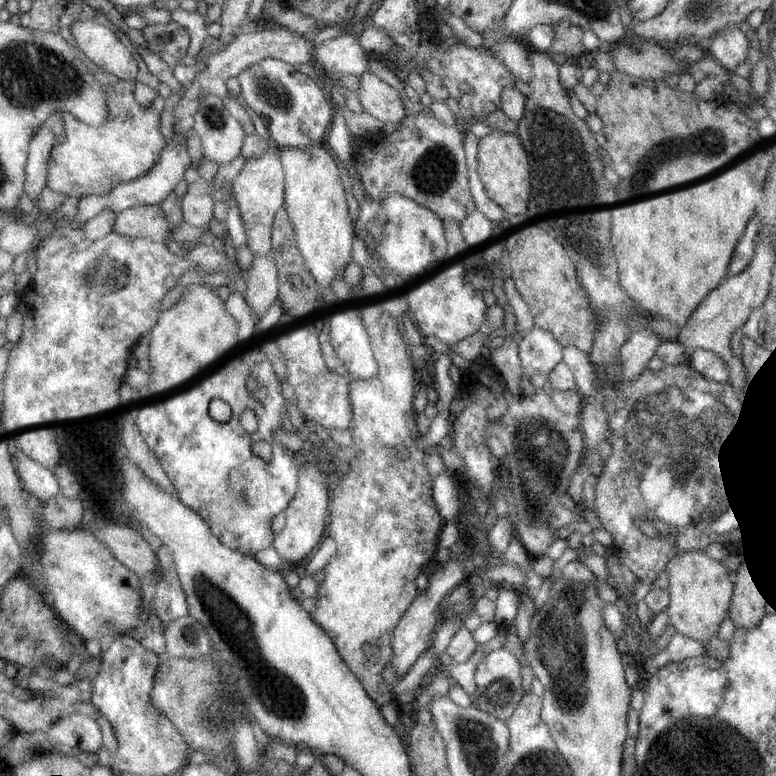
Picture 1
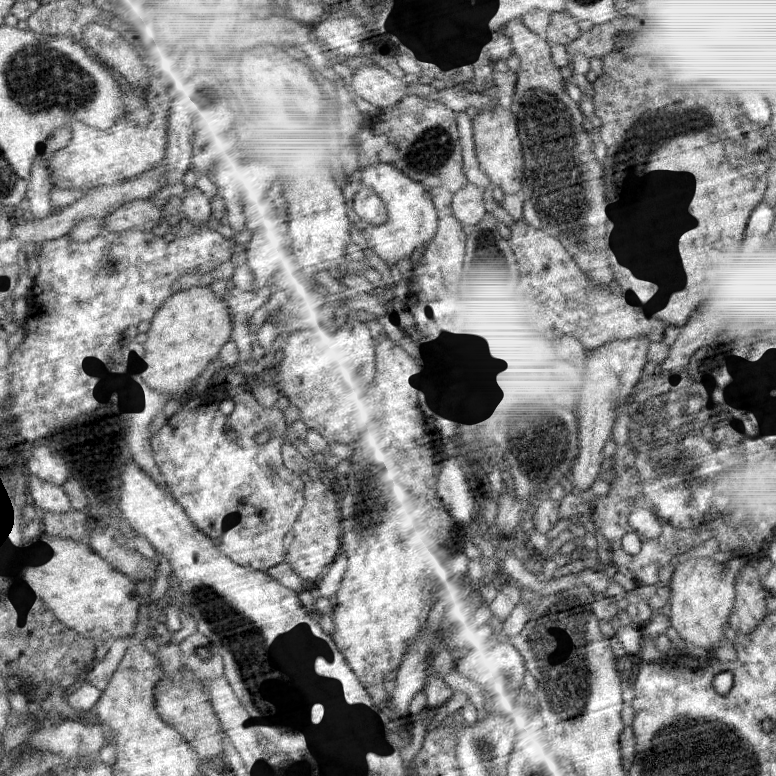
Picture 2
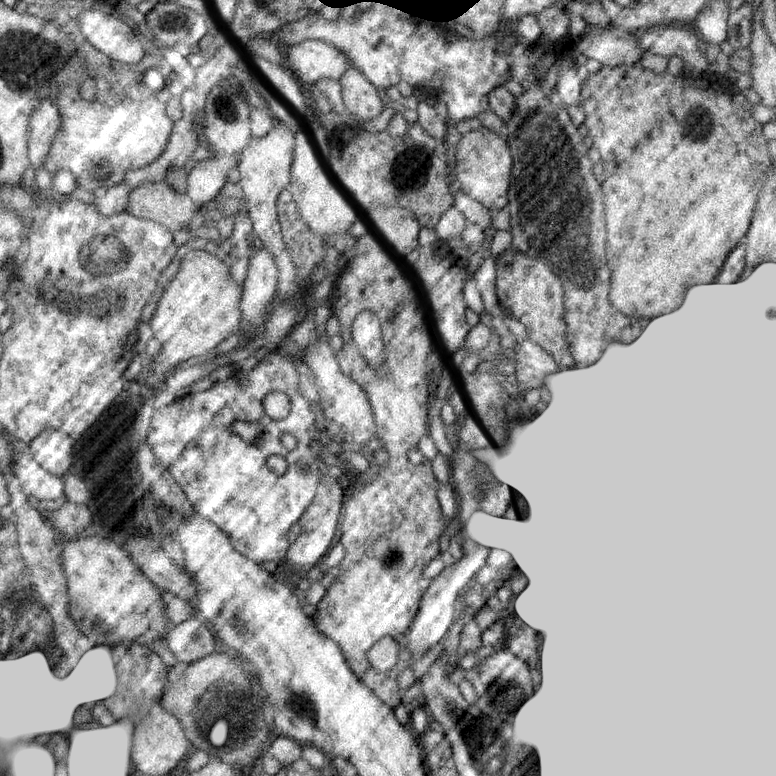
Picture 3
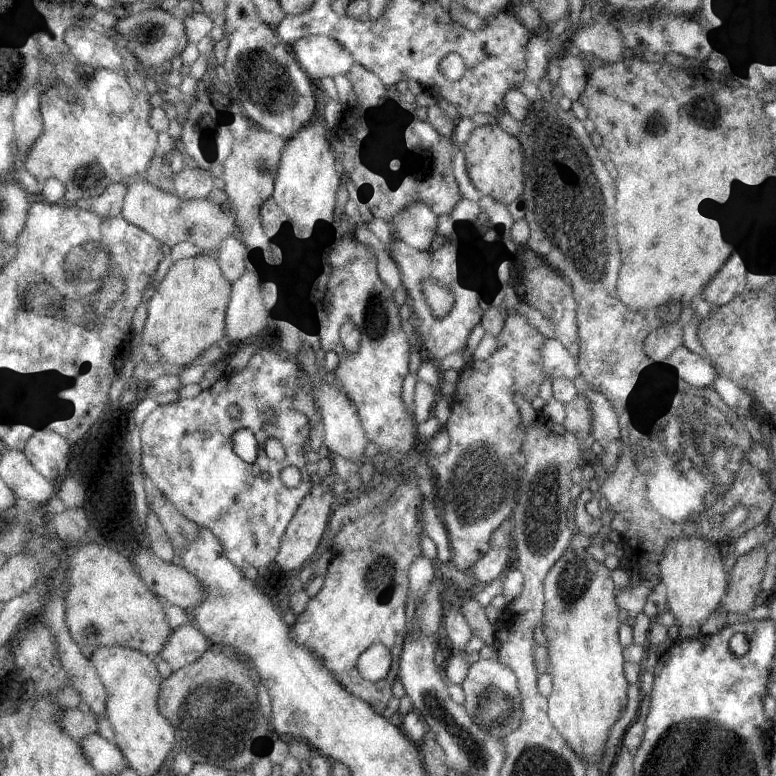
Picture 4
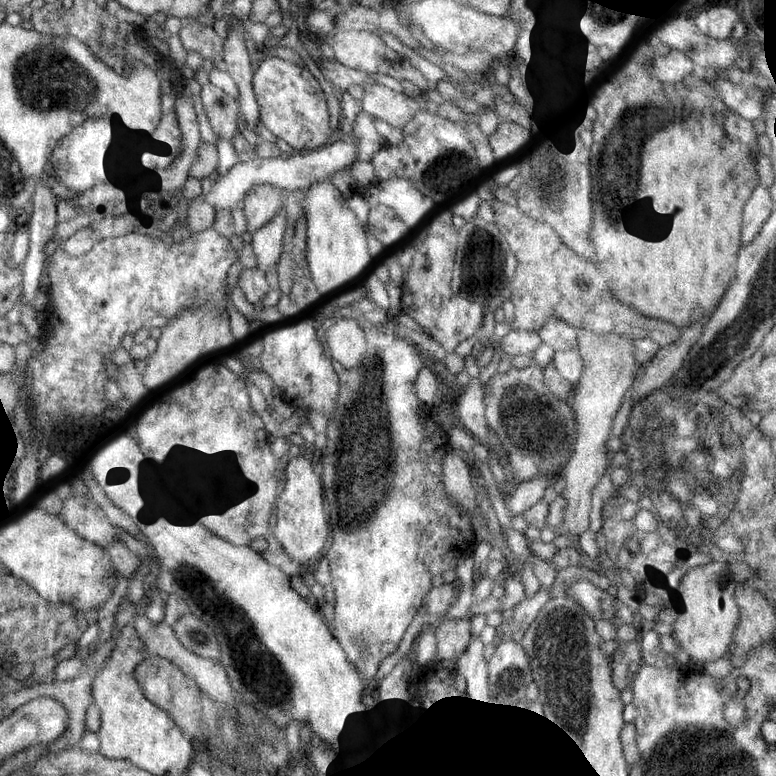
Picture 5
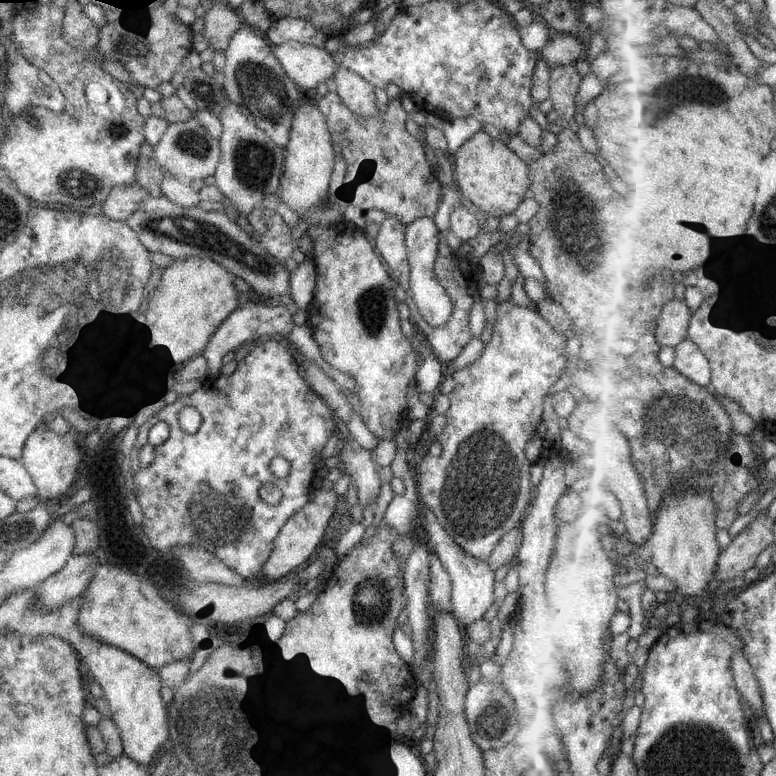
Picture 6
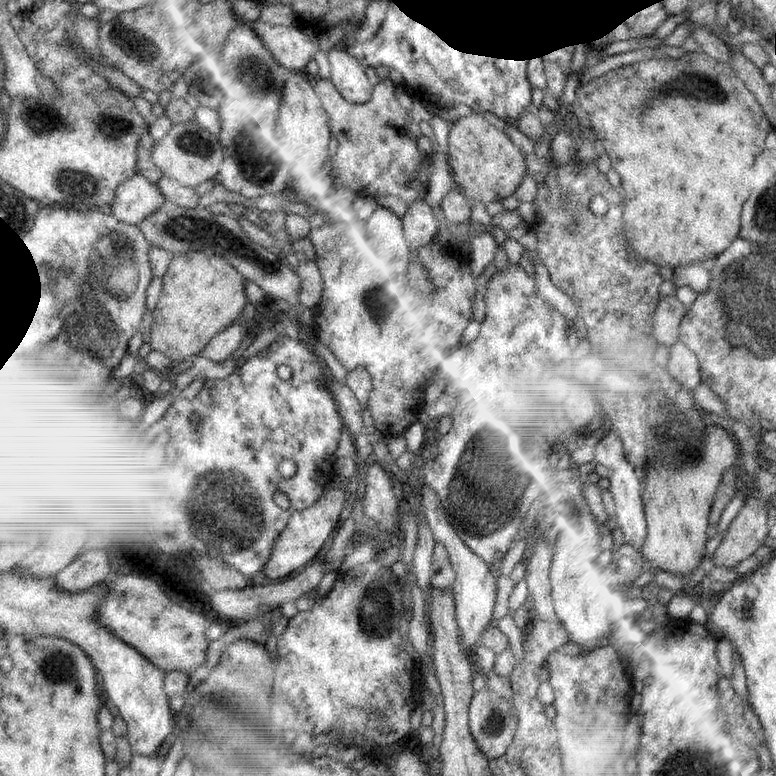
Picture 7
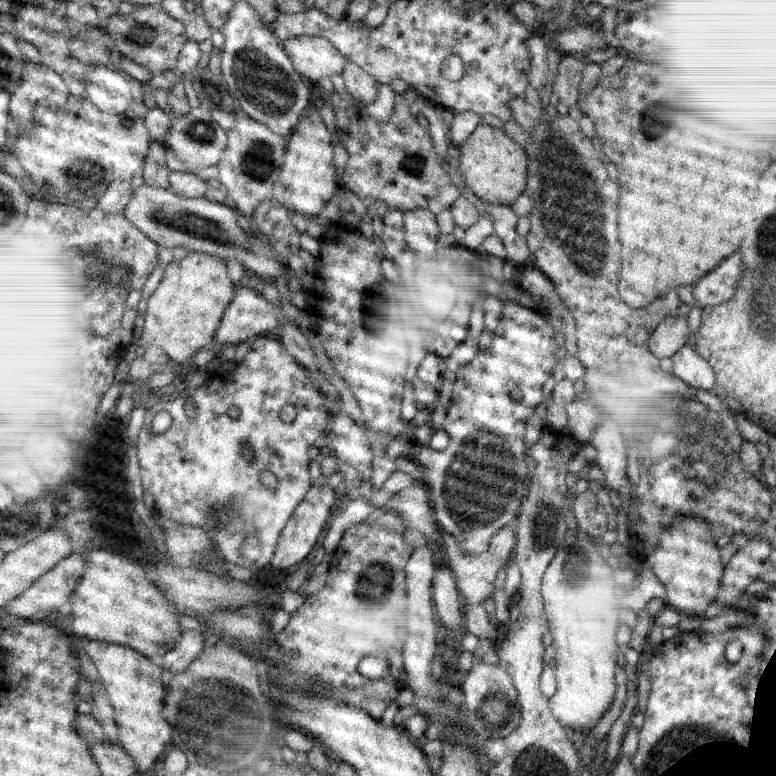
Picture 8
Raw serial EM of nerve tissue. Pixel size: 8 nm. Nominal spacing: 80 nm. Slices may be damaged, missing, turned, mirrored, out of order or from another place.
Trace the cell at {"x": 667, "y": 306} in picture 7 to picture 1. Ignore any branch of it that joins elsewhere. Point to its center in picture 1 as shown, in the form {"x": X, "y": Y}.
{"x": 635, "y": 355}

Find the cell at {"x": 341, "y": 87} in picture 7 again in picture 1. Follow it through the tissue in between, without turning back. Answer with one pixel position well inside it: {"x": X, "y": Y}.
{"x": 376, "y": 99}

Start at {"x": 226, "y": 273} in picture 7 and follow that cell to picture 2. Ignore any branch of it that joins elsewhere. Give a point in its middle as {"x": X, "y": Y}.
{"x": 184, "y": 337}

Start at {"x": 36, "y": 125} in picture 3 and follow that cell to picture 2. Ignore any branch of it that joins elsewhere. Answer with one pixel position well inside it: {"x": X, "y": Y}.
{"x": 39, "y": 183}

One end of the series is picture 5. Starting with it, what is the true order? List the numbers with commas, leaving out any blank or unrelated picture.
5, 2, 1, 3, 4, 8, 6, 7

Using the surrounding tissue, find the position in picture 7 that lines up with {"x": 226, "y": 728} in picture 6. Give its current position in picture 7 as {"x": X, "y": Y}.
{"x": 233, "y": 728}

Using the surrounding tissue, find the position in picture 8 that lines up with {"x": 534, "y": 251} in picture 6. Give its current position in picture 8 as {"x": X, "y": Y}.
{"x": 535, "y": 243}

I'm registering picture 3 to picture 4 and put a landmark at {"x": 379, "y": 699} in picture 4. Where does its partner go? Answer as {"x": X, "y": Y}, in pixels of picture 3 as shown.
{"x": 387, "y": 694}

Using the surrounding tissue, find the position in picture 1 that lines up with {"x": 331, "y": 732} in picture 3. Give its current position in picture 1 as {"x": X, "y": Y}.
{"x": 321, "y": 728}

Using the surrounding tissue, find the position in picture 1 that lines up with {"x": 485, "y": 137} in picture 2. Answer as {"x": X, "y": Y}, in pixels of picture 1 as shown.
{"x": 494, "y": 156}

